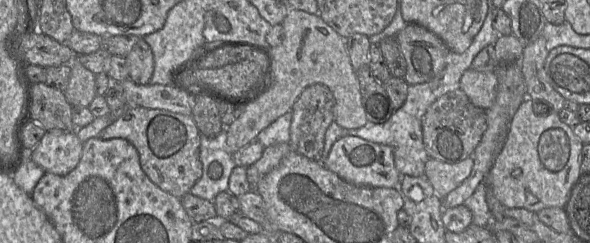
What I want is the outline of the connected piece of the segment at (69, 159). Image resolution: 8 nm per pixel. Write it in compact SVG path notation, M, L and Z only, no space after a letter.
M50 130L31 150L31 158L45 172L64 176L78 165L82 148L76 132Z

